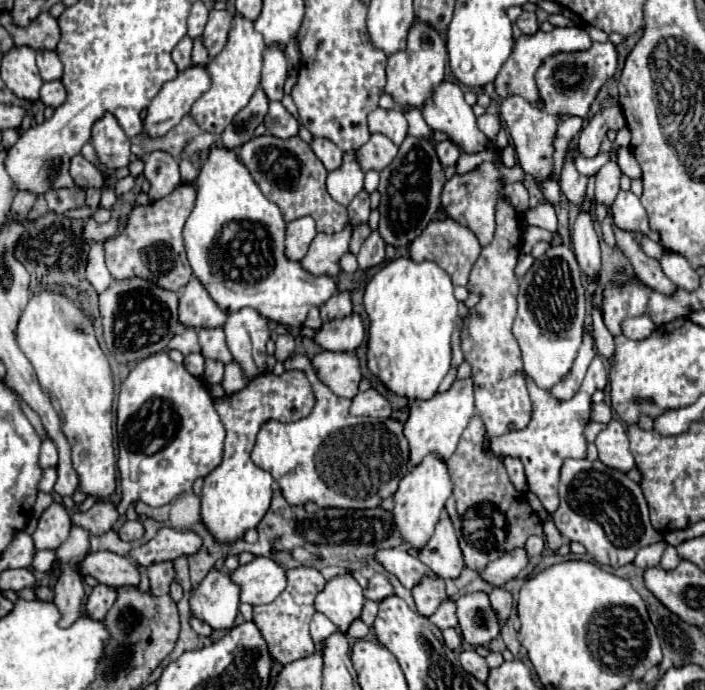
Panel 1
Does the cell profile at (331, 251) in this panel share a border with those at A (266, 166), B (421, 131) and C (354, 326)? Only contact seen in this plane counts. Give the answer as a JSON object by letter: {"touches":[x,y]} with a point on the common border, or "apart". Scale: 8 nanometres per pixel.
{"A":{"touches":[332,233]},"B":"apart","C":"apart"}

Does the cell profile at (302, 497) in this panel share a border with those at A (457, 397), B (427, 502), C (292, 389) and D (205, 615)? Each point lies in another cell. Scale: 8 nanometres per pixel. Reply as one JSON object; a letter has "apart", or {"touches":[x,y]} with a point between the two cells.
{"A":{"touches":[407,443]},"B":{"touches":[398,483]},"C":{"touches":[282,422]},"D":"apart"}

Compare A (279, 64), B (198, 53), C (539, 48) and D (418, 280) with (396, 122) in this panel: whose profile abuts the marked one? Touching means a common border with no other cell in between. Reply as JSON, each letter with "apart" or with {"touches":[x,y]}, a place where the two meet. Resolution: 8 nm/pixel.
{"A":"apart","B":"apart","C":"apart","D":"apart"}

